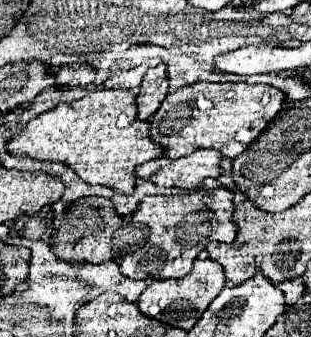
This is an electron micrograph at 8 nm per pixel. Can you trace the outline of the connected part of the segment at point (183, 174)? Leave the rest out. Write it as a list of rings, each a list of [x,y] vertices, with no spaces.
[[[196,149],[180,159],[158,157],[138,165],[138,177],[150,179],[160,187],[196,189],[206,177],[220,177],[224,157],[214,149]]]

